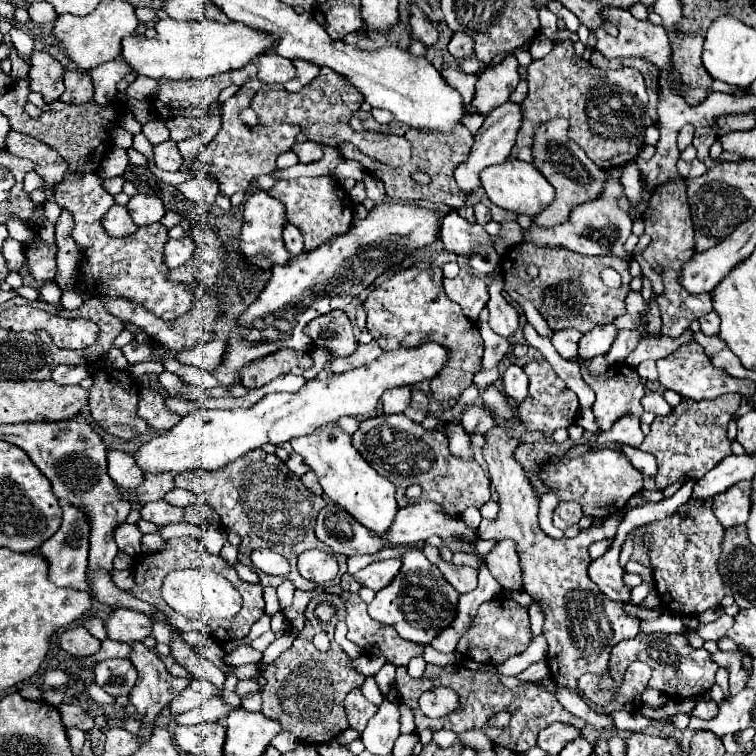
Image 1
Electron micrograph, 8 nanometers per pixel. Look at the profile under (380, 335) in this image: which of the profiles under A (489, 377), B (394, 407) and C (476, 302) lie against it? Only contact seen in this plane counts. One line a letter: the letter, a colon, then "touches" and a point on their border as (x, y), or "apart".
A: touches (474, 375)
B: apart
C: touches (454, 302)

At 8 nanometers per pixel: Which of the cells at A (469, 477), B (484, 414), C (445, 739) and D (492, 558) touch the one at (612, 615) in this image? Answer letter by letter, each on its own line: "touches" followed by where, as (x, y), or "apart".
A: touches (488, 478)
B: touches (490, 428)
C: apart
D: touches (517, 557)

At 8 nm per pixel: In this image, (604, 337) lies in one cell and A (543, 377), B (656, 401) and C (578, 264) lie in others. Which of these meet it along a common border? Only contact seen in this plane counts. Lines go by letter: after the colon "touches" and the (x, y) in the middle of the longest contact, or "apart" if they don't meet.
A: apart
B: apart
C: touches (596, 326)

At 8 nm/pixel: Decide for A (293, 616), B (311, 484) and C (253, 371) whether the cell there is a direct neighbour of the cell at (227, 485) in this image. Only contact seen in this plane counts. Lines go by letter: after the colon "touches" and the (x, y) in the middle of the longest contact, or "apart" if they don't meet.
A: touches (305, 590)
B: touches (309, 489)
C: apart

